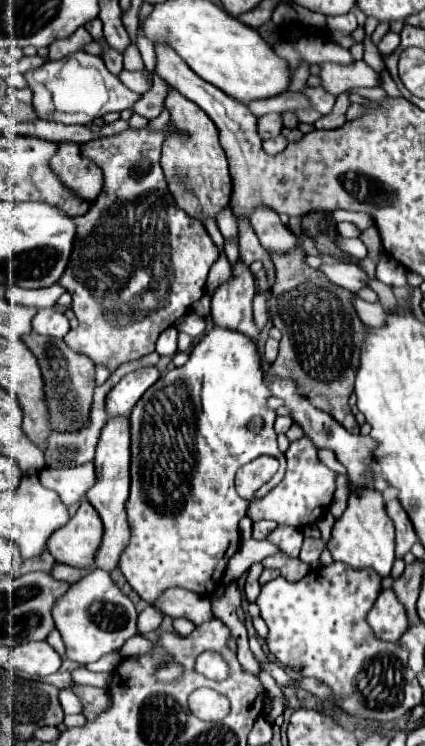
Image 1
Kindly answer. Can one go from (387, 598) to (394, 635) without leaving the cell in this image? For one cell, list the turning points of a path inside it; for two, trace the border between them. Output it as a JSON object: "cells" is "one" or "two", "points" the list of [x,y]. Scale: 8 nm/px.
{"cells":"one","points":[[387,620],[396,633]]}

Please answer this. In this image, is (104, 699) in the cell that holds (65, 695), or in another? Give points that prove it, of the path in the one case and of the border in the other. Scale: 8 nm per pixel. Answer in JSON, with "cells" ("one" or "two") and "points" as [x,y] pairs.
{"cells":"two","points":[[73,690],[73,692],[79,697],[79,700],[82,702],[83,714]]}

